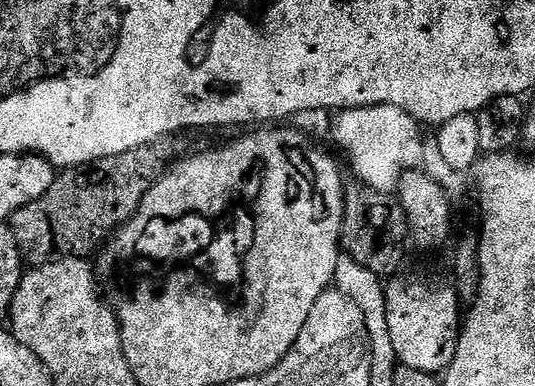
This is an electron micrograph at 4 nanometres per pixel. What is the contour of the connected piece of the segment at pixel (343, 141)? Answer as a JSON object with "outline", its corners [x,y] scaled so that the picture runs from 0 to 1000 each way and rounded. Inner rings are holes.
{"outline":[[[705,269],[679,280],[645,282],[630,301],[632,324],[643,334],[654,324],[654,311],[673,311],[673,352],[645,347],[626,365],[626,373],[630,383],[636,381],[649,399],[654,448],[675,464],[677,477],[693,484],[699,497],[712,503],[712,497],[740,495],[755,448],[778,443],[791,425],[796,402],[793,402],[789,329],[753,280],[735,269]]]}

